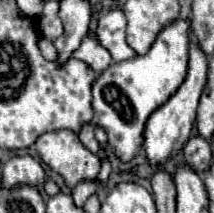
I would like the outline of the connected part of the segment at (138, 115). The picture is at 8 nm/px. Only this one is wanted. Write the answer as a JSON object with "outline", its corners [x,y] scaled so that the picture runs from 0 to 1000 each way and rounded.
{"outline":[[[813,89],[794,99],[710,202],[682,258],[636,258],[626,277],[523,296],[486,324],[439,380],[439,568],[430,587],[467,587],[505,624],[505,671],[561,756],[607,756],[645,700],[664,690],[664,606],[682,587],[682,549],[738,493],[766,493],[869,362],[879,305],[879,221],[888,221],[888,99]]]}

